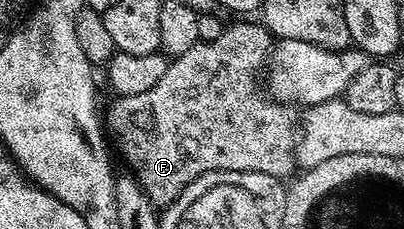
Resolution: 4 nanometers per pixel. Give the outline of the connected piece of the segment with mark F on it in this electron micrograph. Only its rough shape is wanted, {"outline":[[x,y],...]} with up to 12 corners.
{"outline":[[224,25],[106,129],[157,208],[205,172],[296,173],[259,87],[273,35]]}

